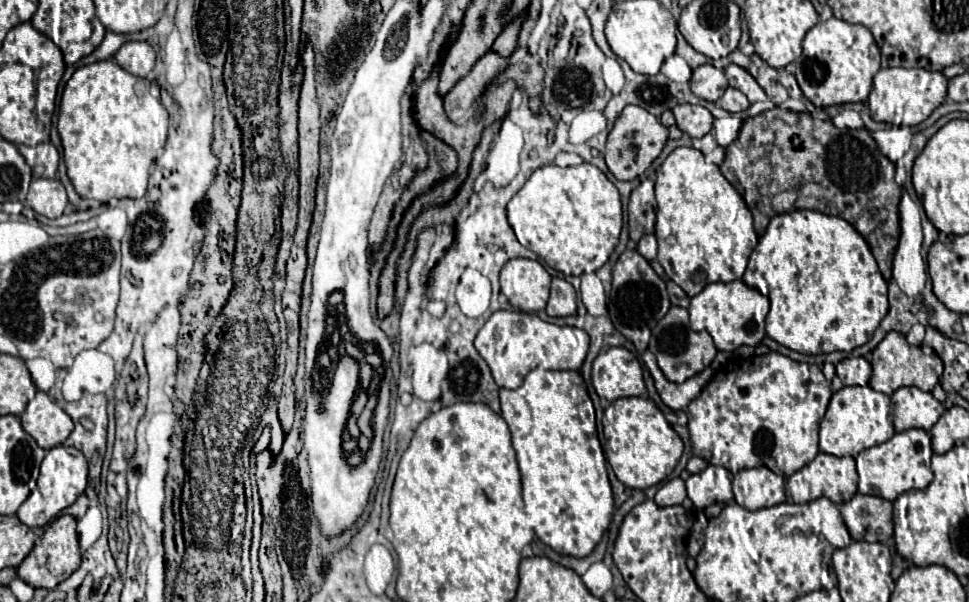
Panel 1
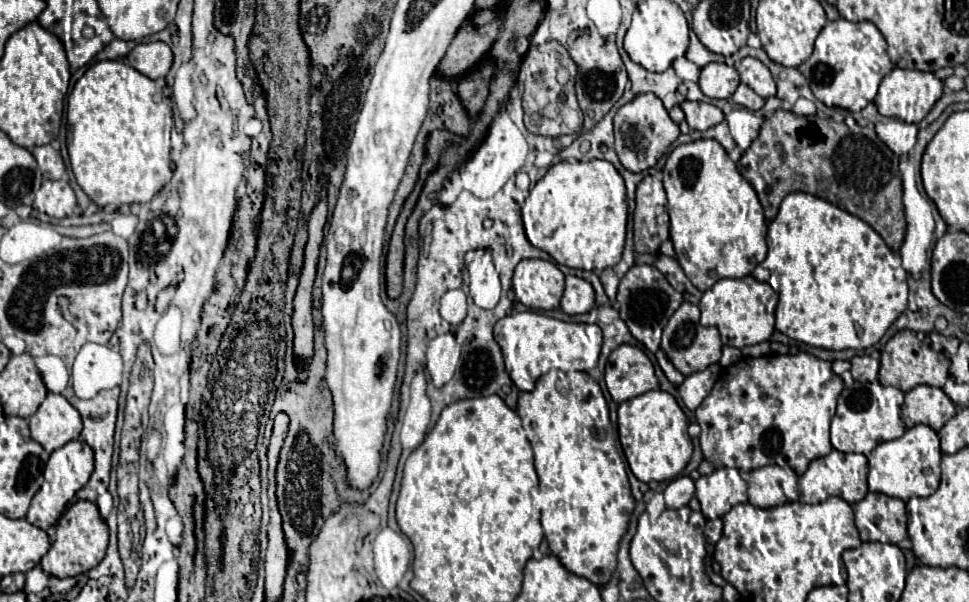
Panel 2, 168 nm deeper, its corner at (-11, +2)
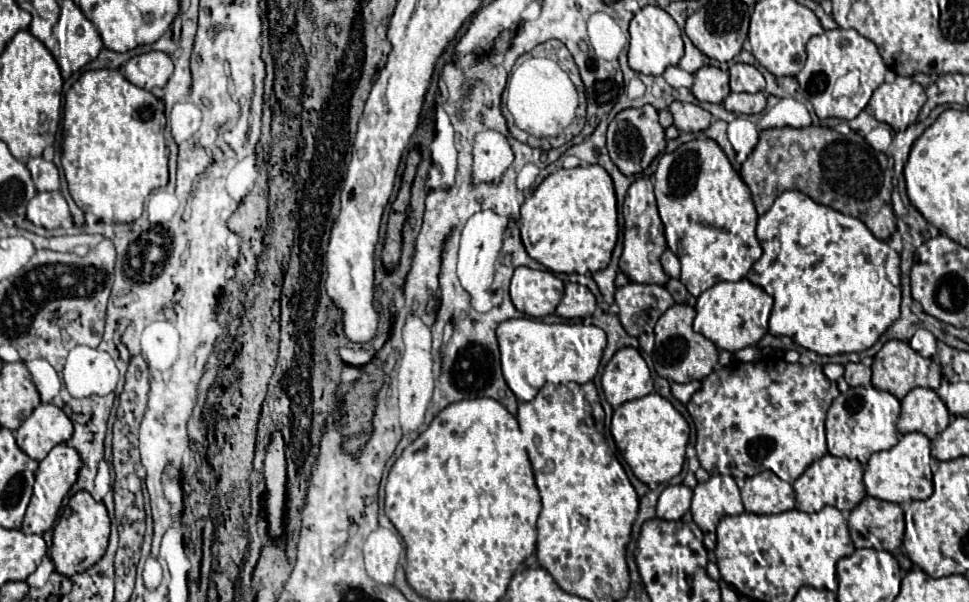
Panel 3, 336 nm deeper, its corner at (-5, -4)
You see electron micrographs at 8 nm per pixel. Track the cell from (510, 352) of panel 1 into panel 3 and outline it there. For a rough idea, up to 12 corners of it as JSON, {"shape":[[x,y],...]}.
{"shape":[[526,316],[496,336],[520,402],[546,382],[590,382],[606,348],[594,324]]}

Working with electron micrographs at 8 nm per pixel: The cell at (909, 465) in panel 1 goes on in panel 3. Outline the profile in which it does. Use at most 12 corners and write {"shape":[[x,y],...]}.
{"shape":[[910,432],[864,470],[868,496],[932,494],[930,440]]}

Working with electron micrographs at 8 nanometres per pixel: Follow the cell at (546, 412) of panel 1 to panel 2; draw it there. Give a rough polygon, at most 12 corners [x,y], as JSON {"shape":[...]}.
{"shape":[[586,372],[540,376],[516,412],[570,572],[604,584],[634,498]]}

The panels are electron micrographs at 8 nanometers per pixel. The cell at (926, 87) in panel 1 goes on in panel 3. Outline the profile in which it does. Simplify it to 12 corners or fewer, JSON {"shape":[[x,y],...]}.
{"shape":[[896,76],[870,98],[870,112],[894,130],[916,122],[926,92]]}

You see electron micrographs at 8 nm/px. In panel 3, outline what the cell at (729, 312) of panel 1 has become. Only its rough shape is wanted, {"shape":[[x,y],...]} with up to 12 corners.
{"shape":[[742,278],[700,294],[694,330],[720,350],[768,332],[772,296]]}

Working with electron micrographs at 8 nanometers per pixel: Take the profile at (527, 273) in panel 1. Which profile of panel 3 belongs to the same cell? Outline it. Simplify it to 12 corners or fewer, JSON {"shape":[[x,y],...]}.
{"shape":[[516,268],[514,306],[540,318],[562,300],[564,282],[552,272]]}

